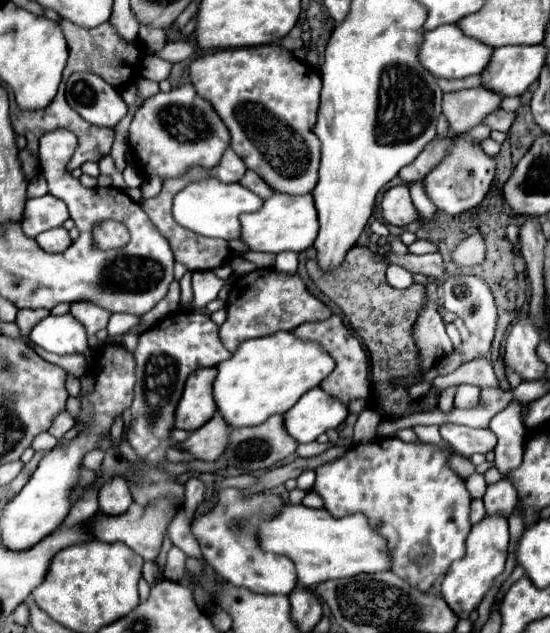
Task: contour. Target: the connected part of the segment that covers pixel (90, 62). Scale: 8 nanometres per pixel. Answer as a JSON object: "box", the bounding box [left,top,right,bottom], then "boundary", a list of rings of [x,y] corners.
{"box":[62,20,140,88],"boundary":[[[62,20],[62,30],[70,48],[68,64],[64,70],[64,82],[72,72],[92,72],[104,76],[104,80],[114,88],[120,88],[122,84],[132,82],[130,78],[140,72],[140,48],[132,42],[124,42],[108,22],[94,30],[84,30],[68,20]]]}

